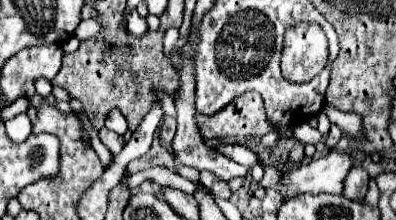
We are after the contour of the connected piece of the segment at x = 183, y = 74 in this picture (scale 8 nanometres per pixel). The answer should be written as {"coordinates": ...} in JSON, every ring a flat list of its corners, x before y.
{"coordinates":[[182,61,182,67,178,69,180,73,180,79,182,79,182,85,180,85,180,93,178,93,178,101,176,101,176,109,178,109,178,131,176,131,176,137,172,141,172,151,174,151,174,157,178,159,178,163,182,165,190,165,198,171,206,169,206,171,212,171,214,175,218,175,220,179,224,181,230,181,234,177,246,177,248,169,238,165,236,161,228,159,228,157,222,157,220,153,214,153,212,147,208,147,202,139,200,139,200,131,198,131,198,125,196,125,196,109,194,109,194,63,190,61]]}

